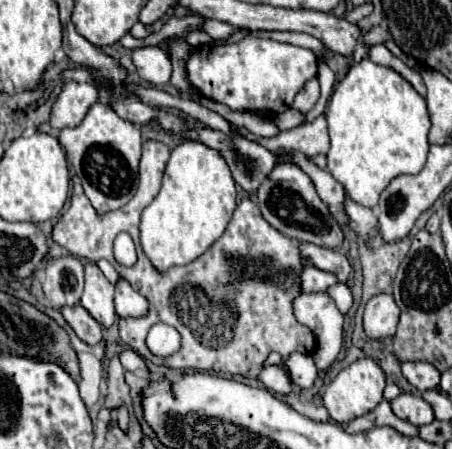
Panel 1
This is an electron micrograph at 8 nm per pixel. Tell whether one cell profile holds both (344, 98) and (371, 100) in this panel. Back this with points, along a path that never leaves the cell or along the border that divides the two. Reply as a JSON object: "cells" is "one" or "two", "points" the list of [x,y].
{"cells":"one","points":[[357,104]]}

